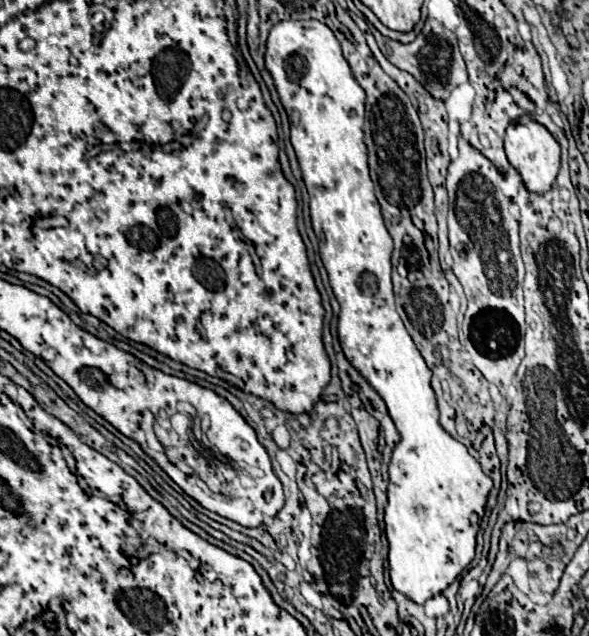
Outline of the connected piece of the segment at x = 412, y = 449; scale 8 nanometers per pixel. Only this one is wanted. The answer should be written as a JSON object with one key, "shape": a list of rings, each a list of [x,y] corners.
{"shape":[[[314,19],[280,21],[270,29],[264,65],[274,79],[278,97],[290,119],[290,143],[296,151],[302,179],[310,195],[312,227],[320,243],[318,251],[328,271],[330,287],[340,303],[340,345],[348,361],[352,361],[352,365],[356,365],[356,369],[360,369],[360,373],[364,373],[370,385],[380,393],[396,429],[402,435],[400,443],[392,451],[392,459],[388,465],[390,485],[384,521],[390,545],[390,579],[392,585],[408,599],[424,603],[430,597],[442,593],[474,559],[476,533],[480,529],[480,519],[484,517],[492,479],[484,475],[480,463],[466,451],[466,447],[440,427],[436,395],[430,387],[432,373],[420,357],[404,323],[400,321],[400,315],[396,313],[390,281],[392,237],[384,225],[380,205],[374,195],[374,185],[368,175],[368,155],[362,139],[366,95],[358,81],[352,77],[338,39],[324,23]]]}

